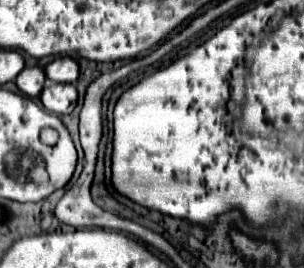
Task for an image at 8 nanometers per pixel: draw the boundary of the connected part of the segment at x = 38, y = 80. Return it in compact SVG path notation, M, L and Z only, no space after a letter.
M24 68L16 76L16 86L24 96L36 98L36 96L40 96L40 92L44 88L44 80L46 80L46 76L44 76L42 68Z

